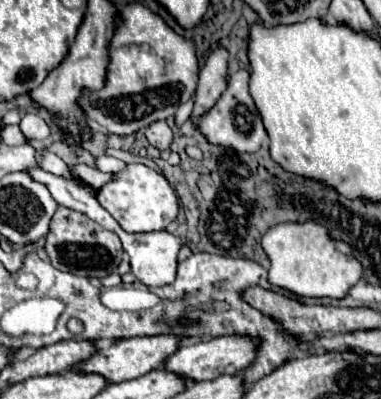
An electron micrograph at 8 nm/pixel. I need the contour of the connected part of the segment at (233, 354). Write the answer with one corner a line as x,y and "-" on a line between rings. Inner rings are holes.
205,335
199,340
192,339
192,344
181,343
175,353
171,353
161,369
167,369
185,381
213,381
221,375
235,375
243,371
253,361
255,341
249,337
219,337

